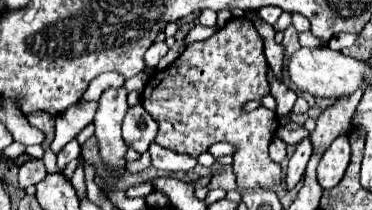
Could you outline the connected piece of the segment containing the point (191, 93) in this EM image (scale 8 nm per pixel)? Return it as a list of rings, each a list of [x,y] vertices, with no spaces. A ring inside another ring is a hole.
[[[232,18],[232,20],[228,20],[228,24],[226,24],[224,28],[220,28],[216,34],[212,34],[210,38],[200,40],[200,42],[194,42],[192,46],[188,46],[188,48],[176,58],[176,64],[172,62],[166,70],[154,72],[154,74],[148,78],[148,82],[146,82],[146,86],[144,86],[144,92],[142,92],[142,98],[144,98],[144,100],[142,100],[142,106],[156,118],[156,122],[158,122],[158,126],[160,126],[158,136],[156,136],[156,142],[158,142],[160,146],[172,150],[172,152],[190,154],[190,156],[200,156],[200,154],[206,152],[214,142],[230,142],[230,144],[236,148],[232,168],[234,168],[234,176],[236,176],[238,188],[242,188],[242,190],[260,190],[260,188],[272,188],[272,186],[276,186],[276,184],[282,180],[282,168],[280,168],[280,164],[276,164],[276,162],[270,160],[270,156],[268,156],[268,146],[270,146],[270,142],[272,142],[272,138],[274,138],[274,134],[276,134],[276,130],[278,130],[278,126],[280,126],[280,124],[278,124],[278,116],[276,116],[274,110],[266,110],[264,106],[258,106],[254,112],[248,112],[248,114],[242,112],[242,104],[246,104],[248,100],[264,98],[264,96],[270,94],[270,82],[268,82],[268,74],[266,74],[266,72],[268,72],[268,62],[266,62],[266,56],[264,56],[264,42],[262,42],[258,30],[254,28],[252,20],[250,20],[250,18]]]

